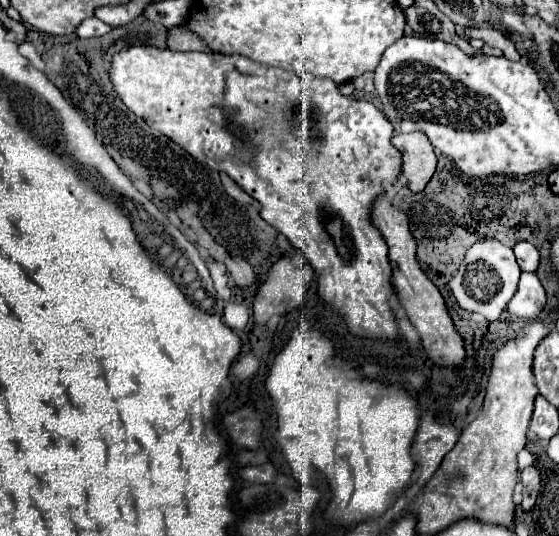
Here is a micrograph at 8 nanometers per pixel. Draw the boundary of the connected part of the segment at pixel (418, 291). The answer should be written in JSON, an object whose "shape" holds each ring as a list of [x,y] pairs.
{"shape":[[[378,198],[372,206],[372,222],[376,224],[376,228],[382,232],[390,252],[390,264],[392,264],[392,282],[398,294],[400,304],[404,306],[408,320],[414,324],[414,328],[420,332],[422,338],[422,346],[426,348],[426,354],[432,362],[436,362],[438,366],[448,366],[448,368],[460,368],[466,360],[466,348],[464,348],[464,338],[460,336],[460,332],[456,330],[446,302],[440,294],[440,290],[428,280],[428,276],[422,272],[420,264],[416,262],[416,240],[410,234],[410,226],[408,226],[408,216],[400,210],[396,210],[386,198]]]}

